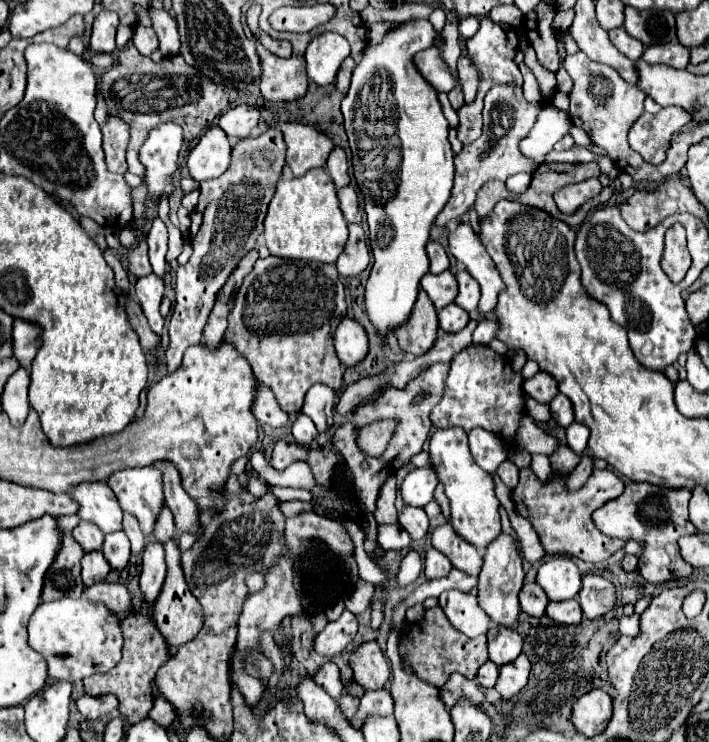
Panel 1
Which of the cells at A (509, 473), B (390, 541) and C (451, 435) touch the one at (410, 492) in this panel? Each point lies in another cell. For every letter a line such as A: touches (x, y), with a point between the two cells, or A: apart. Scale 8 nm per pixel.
A: apart
B: apart
C: touches (436, 474)

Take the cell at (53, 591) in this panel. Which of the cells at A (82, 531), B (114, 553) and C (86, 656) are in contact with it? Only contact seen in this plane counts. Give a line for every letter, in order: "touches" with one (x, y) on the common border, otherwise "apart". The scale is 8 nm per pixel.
A: touches (76, 542)
B: apart
C: touches (62, 597)

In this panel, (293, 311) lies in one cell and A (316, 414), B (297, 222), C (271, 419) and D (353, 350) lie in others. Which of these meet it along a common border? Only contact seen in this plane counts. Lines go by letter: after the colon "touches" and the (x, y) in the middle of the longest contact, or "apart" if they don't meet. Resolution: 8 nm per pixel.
A: touches (312, 386)
B: touches (301, 259)
C: touches (276, 399)
D: touches (333, 343)

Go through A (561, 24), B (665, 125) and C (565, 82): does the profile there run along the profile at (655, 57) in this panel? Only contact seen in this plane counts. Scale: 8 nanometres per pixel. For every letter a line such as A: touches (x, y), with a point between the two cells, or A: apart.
A: apart
B: apart
C: apart

